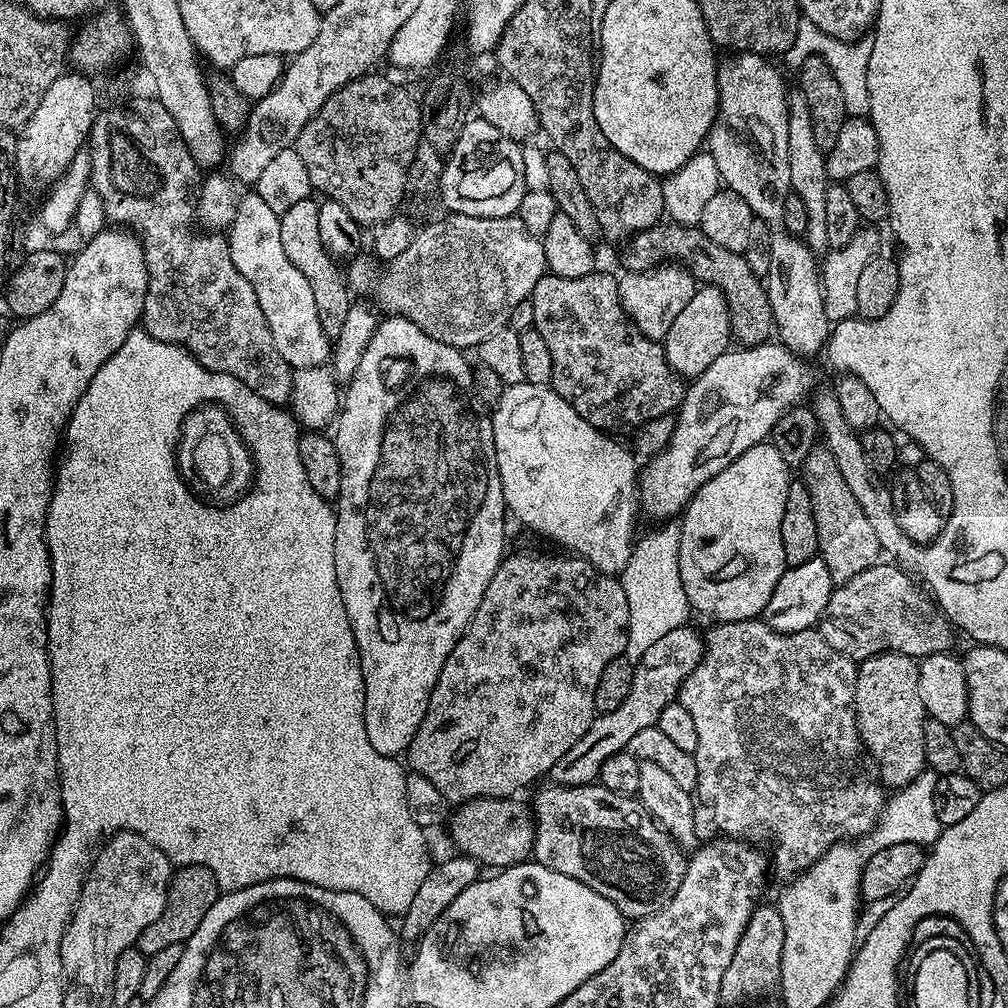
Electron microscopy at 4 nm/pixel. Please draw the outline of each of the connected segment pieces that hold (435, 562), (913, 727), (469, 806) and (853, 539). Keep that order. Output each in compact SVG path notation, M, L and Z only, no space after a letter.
M388 318L383 321L383 331L396 332L392 336L392 340L396 344L404 343L404 348L377 348L371 346L362 354L362 360L358 364L356 375L352 380L348 381L342 392L342 403L339 406L339 413L334 421L334 439L336 441L336 449L338 450L338 458L342 466L342 486L340 494L334 501L334 511L336 513L336 533L334 534L334 574L338 574L338 590L342 590L342 602L346 606L346 618L350 618L350 626L354 630L354 642L356 648L360 652L360 669L362 670L362 678L364 679L364 717L366 718L366 738L370 742L370 746L374 746L374 750L378 750L378 754L399 757L401 754L407 753L410 742L414 738L414 734L418 734L418 726L422 726L422 718L428 709L430 702L430 694L434 690L434 686L438 682L438 678L442 674L442 666L446 662L446 658L454 650L454 646L460 640L460 634L464 631L465 626L470 622L470 618L478 610L478 606L482 602L482 594L486 594L486 586L490 586L490 578L494 578L494 574L498 570L500 561L506 555L504 549L504 516L506 517L506 505L504 503L504 491L502 490L502 482L498 474L498 462L496 461L496 451L494 450L494 430L492 429L492 417L486 414L485 405L481 404L476 393L472 390L472 370L473 365L468 364L468 360L463 351L449 351L445 345L440 344L436 340L431 340L426 333L416 324L403 318Z
M883 652L859 661L856 669L856 725L865 749L876 759L880 767L878 776L889 789L899 790L914 782L926 768L926 734L924 721L926 710L922 706L922 694L918 694L919 663L901 652Z
M483 796L467 800L465 804L459 805L451 813L447 821L446 829L452 835L452 844L457 853L471 856L477 864L488 870L499 870L509 868L515 864L523 864L532 856L532 847L536 837L536 821L531 807L528 808L520 801L520 798L505 798L502 796Z
M817 446L810 450L802 465L802 479L810 490L810 502L814 502L814 526L818 526L818 556L830 566L833 581L843 582L862 574L870 566L881 563L882 549L878 537L870 522L866 519L866 510L858 506L858 498L850 494L846 478L834 462L834 454L826 446Z

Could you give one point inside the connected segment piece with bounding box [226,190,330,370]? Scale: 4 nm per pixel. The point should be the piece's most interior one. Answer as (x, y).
(255, 239)

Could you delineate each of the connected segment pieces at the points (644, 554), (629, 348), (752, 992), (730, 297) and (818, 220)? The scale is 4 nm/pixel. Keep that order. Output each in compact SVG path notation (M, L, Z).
M664 522L656 527L635 541L630 562L618 576L626 590L626 602L630 602L630 630L624 655L633 662L639 662L658 638L689 623L690 605L686 586L682 586L682 570L678 570L679 523Z
M593 270L582 278L562 278L545 274L534 286L530 303L534 310L532 327L542 334L554 358L554 374L550 387L590 426L601 430L628 428L671 416L679 409L686 391L685 377L679 376L666 362L663 343L646 338L638 326L630 323L620 301L617 277Z
M757 906L738 942L738 950L734 950L734 958L730 958L730 966L726 966L726 974L722 974L720 998L725 1005L756 1000L759 996L766 995L772 987L775 989L779 985L784 938L786 932L783 930L782 914L778 908Z
M661 222L629 236L623 248L624 253L620 260L628 272L645 272L646 269L655 268L665 262L679 262L697 281L720 288L731 316L733 341L741 347L753 348L767 343L773 337L775 320L763 279L750 267L745 255L726 250L718 246L718 242L710 242L710 238L706 238L699 227Z
M799 90L788 93L788 133L786 134L786 158L790 158L790 186L792 192L802 198L806 206L806 230L803 239L808 249L814 254L824 254L829 251L826 238L826 190L830 183L826 162L826 153L820 149L814 139L814 122L810 120L810 106Z

